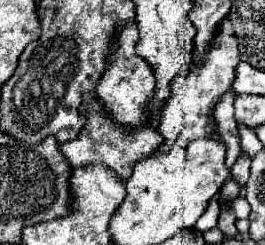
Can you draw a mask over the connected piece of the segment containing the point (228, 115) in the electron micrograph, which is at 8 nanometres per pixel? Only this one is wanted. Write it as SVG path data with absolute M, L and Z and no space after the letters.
M230 88L226 90L216 108L214 108L214 120L216 120L216 128L228 148L228 154L226 154L226 166L232 166L240 154L240 136L238 136L238 122L234 118L234 98L236 98L236 92Z

